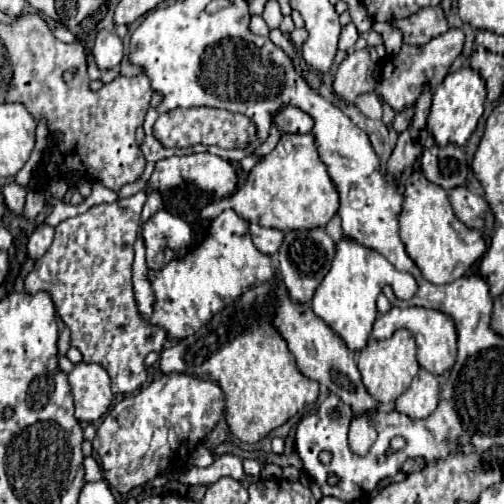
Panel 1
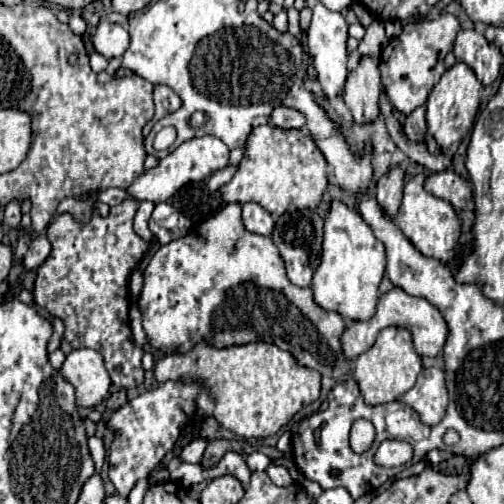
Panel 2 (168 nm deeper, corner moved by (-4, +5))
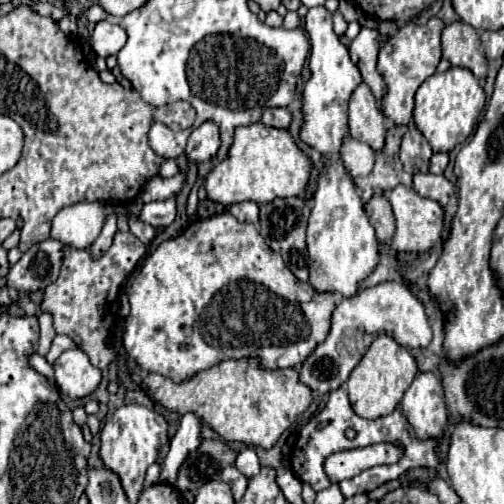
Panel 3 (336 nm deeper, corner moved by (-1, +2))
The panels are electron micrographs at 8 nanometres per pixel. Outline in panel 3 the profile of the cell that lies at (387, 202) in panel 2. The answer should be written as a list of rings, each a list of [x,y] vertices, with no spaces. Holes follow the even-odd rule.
[[[376,196],[370,200],[370,222],[376,228],[376,238],[378,242],[386,242],[394,236],[394,214],[390,208],[390,202],[386,200],[386,196]]]

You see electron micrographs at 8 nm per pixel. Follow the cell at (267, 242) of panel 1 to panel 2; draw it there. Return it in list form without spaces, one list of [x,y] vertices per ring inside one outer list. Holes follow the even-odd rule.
[[[245,203],[243,205],[243,225],[247,227],[247,231],[257,233],[257,235],[271,235],[271,231],[275,229],[273,217],[257,203]]]

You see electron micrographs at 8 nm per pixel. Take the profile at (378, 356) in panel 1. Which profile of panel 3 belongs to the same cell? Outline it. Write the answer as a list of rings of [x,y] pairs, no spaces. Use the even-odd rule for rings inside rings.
[[[378,334],[374,342],[370,344],[368,352],[362,356],[362,360],[358,362],[358,366],[352,370],[348,378],[346,386],[348,386],[352,410],[358,416],[370,418],[370,420],[392,414],[416,374],[418,374],[418,368],[416,368],[416,360],[412,358],[412,354],[404,346],[396,344],[394,338],[386,334]]]

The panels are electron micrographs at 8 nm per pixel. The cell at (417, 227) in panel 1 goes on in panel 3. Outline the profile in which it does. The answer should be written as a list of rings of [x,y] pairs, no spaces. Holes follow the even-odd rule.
[[[396,186],[394,192],[388,194],[388,202],[394,210],[396,220],[396,234],[394,234],[394,250],[400,254],[420,254],[430,250],[442,234],[444,228],[444,210],[438,202],[432,202],[430,198],[418,196],[412,188]]]

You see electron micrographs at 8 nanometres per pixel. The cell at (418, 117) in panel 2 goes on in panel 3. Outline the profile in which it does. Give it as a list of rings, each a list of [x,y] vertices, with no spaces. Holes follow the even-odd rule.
[[[408,122],[408,132],[402,138],[402,146],[400,146],[400,160],[404,164],[404,170],[408,170],[408,174],[428,172],[430,156],[432,156],[432,148],[428,146],[426,138],[420,134],[414,122]]]

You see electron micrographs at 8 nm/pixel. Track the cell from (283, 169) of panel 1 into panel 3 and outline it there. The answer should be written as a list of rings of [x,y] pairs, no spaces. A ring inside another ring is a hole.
[[[254,122],[248,126],[238,126],[234,130],[234,140],[228,148],[228,158],[208,170],[204,178],[204,188],[212,202],[220,202],[224,206],[232,206],[244,200],[264,204],[274,198],[300,196],[308,182],[308,176],[310,160],[294,144],[288,130],[270,128],[262,122]]]

